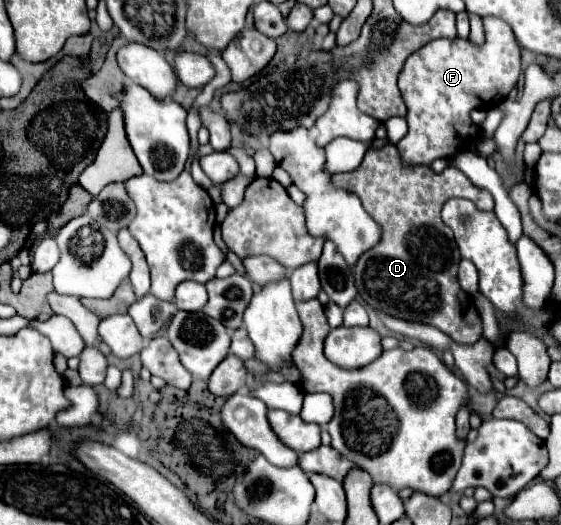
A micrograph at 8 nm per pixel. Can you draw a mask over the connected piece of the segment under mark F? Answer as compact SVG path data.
M483 17L483 29L485 29L485 43L481 47L471 45L467 39L435 39L415 51L407 61L399 75L399 91L407 105L407 123L409 131L407 135L397 143L401 161L405 165L427 165L435 159L451 159L459 147L467 147L467 141L477 137L479 127L471 123L469 113L473 109L493 109L497 107L507 93L515 87L519 73L521 73L521 55L519 45L515 41L515 35L511 27L499 19L499 17Z

